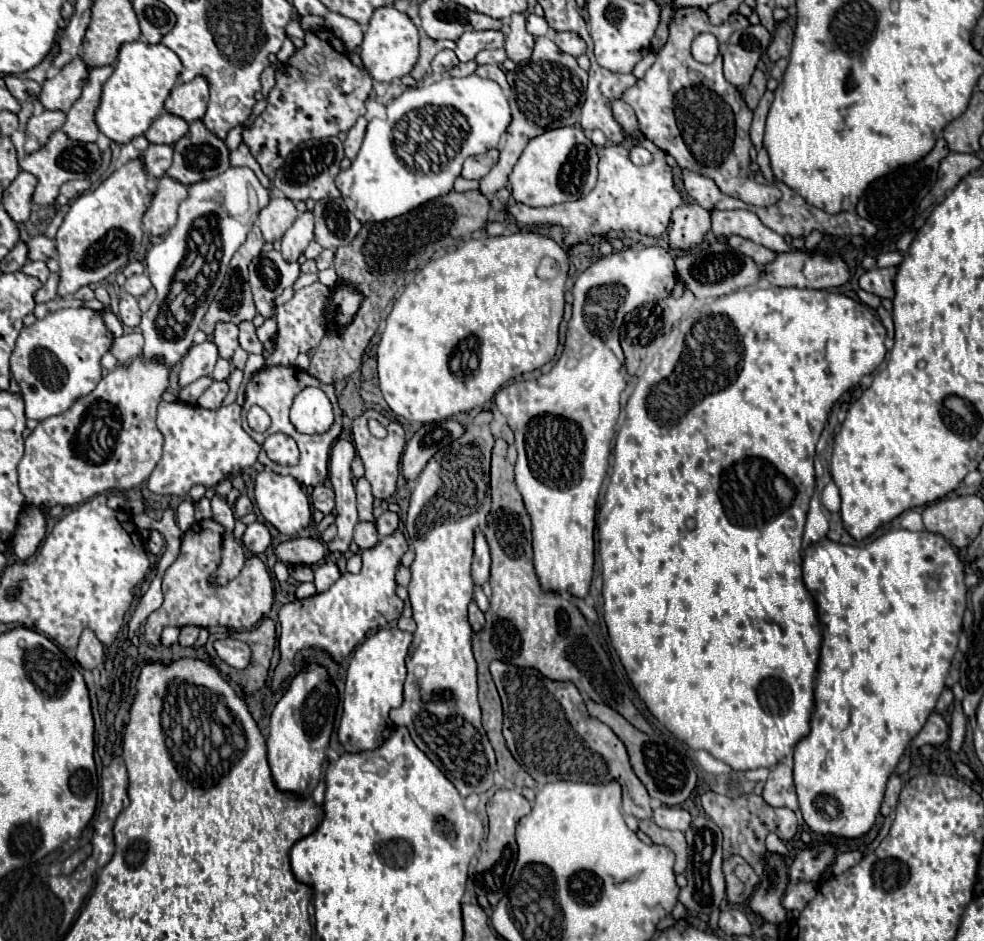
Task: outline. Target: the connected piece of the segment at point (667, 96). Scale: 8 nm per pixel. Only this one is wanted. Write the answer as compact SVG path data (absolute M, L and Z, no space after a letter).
M677 8L669 24L667 44L647 74L625 90L623 100L633 106L641 132L671 154L681 168L711 178L731 198L753 206L771 206L781 198L779 188L769 188L749 178L749 128L753 112L745 106L739 90L723 78L721 56L713 64L701 64L691 56L691 42L701 32L715 32L717 36L717 26L707 22L705 10Z

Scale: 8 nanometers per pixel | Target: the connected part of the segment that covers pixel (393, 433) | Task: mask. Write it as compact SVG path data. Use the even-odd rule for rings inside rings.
M367 410L367 412L361 414L361 418L353 420L353 444L355 444L355 450L357 450L359 458L363 460L365 478L369 480L371 486L395 486L397 484L399 460L401 460L401 454L403 454L403 448L405 448L405 432L403 432L399 422L391 422L389 418L383 418L379 412ZM369 418L375 418L377 422L381 422L387 428L385 438L371 436L371 432L367 430L367 420Z

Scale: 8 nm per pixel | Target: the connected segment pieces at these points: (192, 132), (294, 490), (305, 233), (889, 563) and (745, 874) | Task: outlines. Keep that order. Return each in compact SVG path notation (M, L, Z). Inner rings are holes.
M201 120L189 124L189 132L175 144L175 156L173 164L167 170L167 176L173 180L179 180L181 184L195 184L207 178L213 178L217 174L223 174L231 164L229 164L229 148L223 138L217 138L211 130L205 130L205 124Z
M263 470L261 474L257 474L255 480L255 502L259 512L263 514L263 518L273 524L281 534L287 536L295 536L301 530L305 530L311 522L311 504L307 494L301 490L301 486L295 482L295 478L291 476L281 476L277 472L271 470Z
M301 214L293 226L281 238L281 254L287 262L297 262L297 258L305 252L309 242L313 240L313 214Z
M899 528L899 530L881 534L867 546L849 546L849 544L833 542L829 538L823 538L819 542L811 544L803 556L803 581L809 588L809 592L813 594L813 598L817 600L819 620L823 626L823 644L821 644L821 658L819 658L819 670L817 670L817 686L814 690L815 710L813 710L813 718L811 718L811 732L807 738L803 738L795 746L793 776L795 776L797 796L799 796L799 808L801 808L805 824L813 832L819 832L819 834L831 832L835 836L857 838L857 836L863 836L865 832L869 832L871 826L875 824L875 818L879 814L879 806L881 806L881 800L885 794L885 784L893 774L899 758L907 750L903 746L903 742L909 746L913 736L923 728L925 720L929 718L929 714L933 712L933 708L937 704L941 690L945 688L945 678L949 674L949 668L951 668L951 662L955 656L955 650L957 650L957 642L959 642L963 612L967 608L967 586L965 586L963 562L959 560L953 546L941 534L933 534L927 530L911 532L911 530Z
M725 856L723 858L723 874L727 884L727 900L733 906L743 906L751 896L759 876L741 856Z

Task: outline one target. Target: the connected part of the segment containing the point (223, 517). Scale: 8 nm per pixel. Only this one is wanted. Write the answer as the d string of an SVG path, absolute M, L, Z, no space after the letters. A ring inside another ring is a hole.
M213 496L213 500L211 500L211 510L213 510L213 520L219 522L219 524L225 528L225 534L233 532L235 520L233 520L233 510L229 508L229 504L223 502L221 498Z

